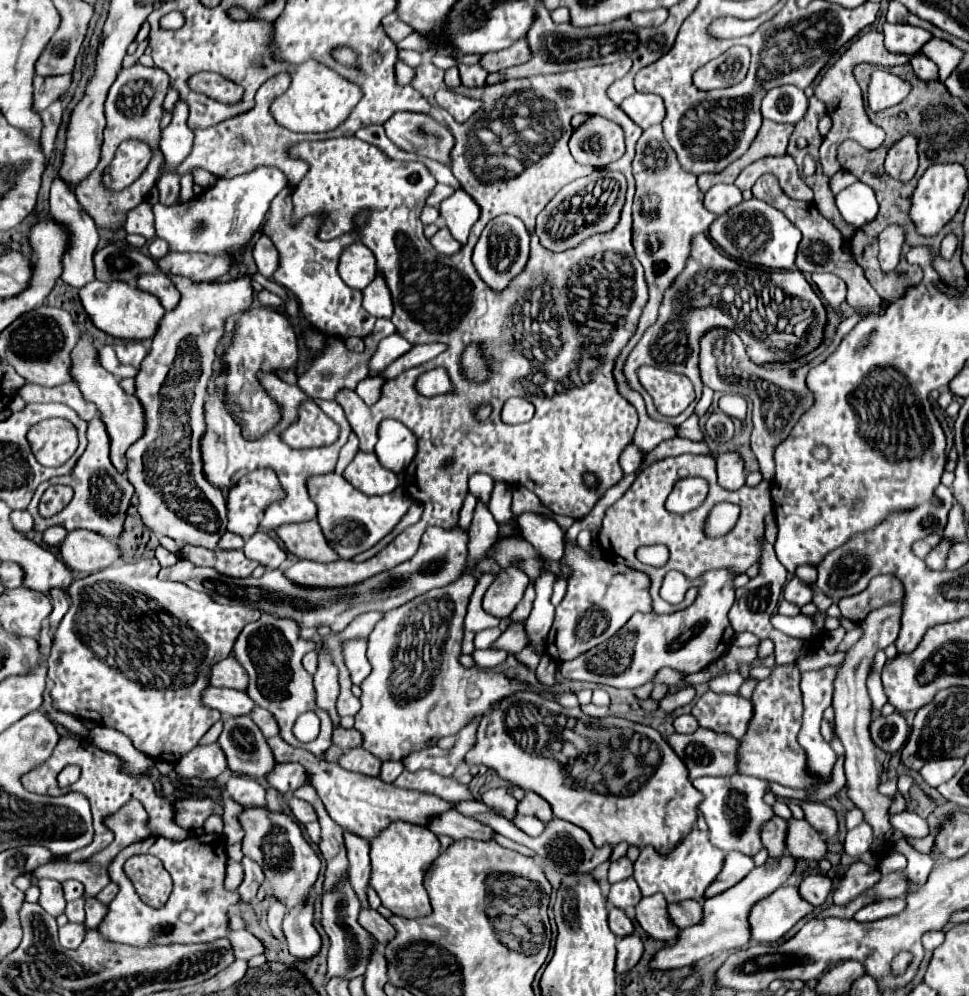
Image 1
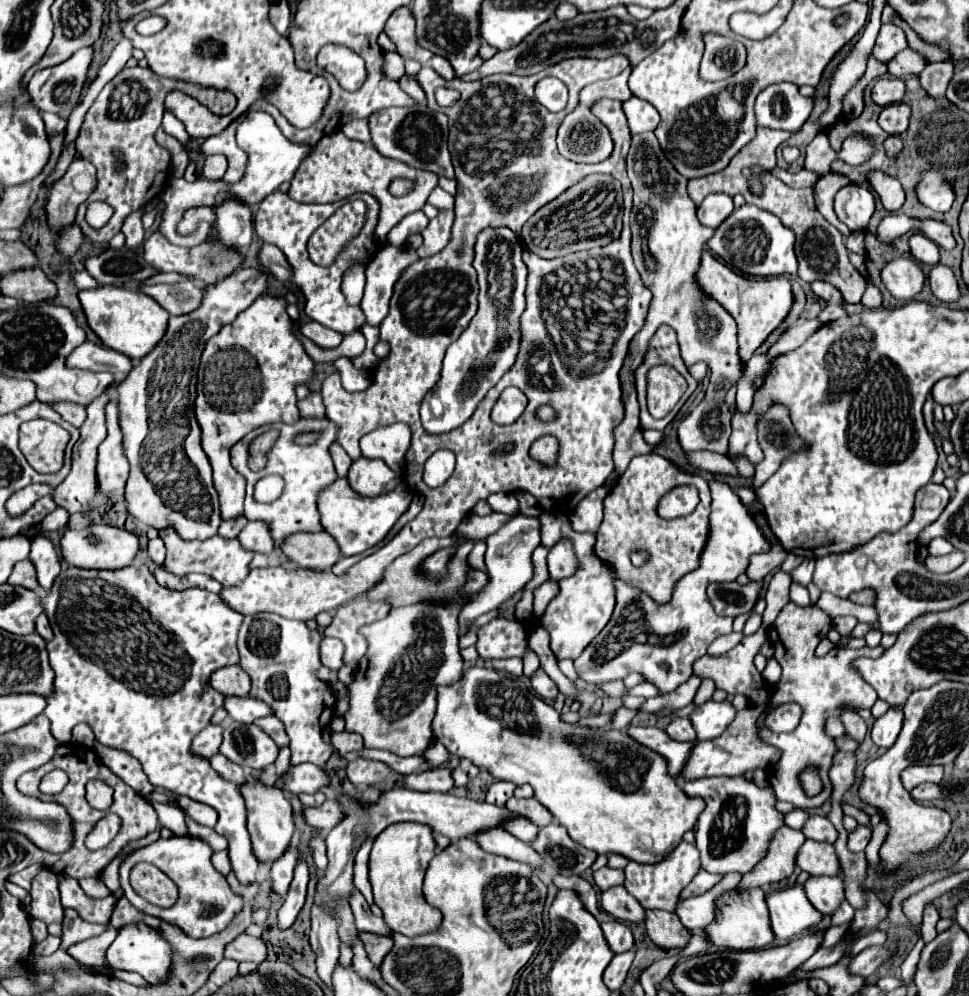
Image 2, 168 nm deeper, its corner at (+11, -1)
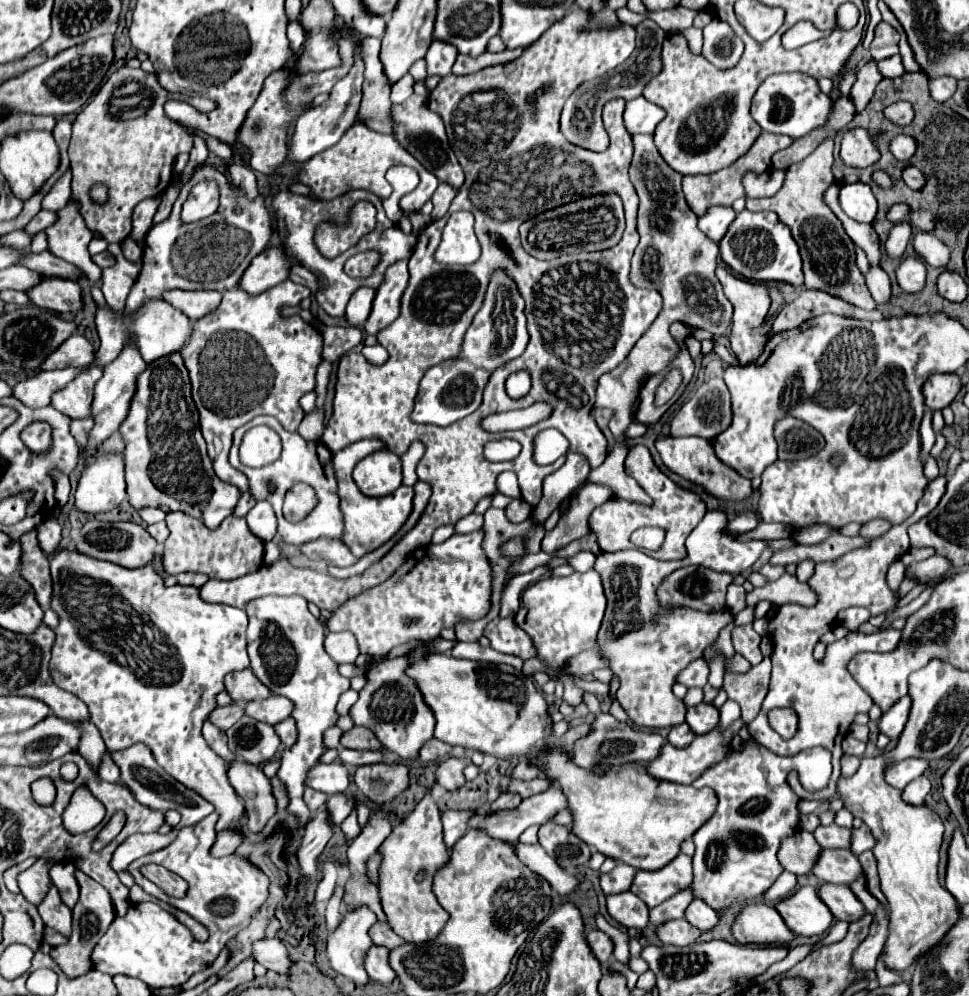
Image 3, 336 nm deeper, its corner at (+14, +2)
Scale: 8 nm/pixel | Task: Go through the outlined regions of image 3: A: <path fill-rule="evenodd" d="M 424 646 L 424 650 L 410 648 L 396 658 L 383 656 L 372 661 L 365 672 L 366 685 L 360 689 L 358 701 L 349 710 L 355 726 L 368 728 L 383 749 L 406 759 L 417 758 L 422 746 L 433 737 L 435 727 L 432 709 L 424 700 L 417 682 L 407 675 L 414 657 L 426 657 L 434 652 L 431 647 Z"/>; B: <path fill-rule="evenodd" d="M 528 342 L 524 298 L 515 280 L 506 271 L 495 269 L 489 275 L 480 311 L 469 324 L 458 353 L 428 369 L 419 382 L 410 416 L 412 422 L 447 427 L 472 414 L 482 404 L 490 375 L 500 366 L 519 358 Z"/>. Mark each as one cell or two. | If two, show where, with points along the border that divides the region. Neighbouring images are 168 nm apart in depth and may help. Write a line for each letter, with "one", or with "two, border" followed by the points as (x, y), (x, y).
A: one
B: one

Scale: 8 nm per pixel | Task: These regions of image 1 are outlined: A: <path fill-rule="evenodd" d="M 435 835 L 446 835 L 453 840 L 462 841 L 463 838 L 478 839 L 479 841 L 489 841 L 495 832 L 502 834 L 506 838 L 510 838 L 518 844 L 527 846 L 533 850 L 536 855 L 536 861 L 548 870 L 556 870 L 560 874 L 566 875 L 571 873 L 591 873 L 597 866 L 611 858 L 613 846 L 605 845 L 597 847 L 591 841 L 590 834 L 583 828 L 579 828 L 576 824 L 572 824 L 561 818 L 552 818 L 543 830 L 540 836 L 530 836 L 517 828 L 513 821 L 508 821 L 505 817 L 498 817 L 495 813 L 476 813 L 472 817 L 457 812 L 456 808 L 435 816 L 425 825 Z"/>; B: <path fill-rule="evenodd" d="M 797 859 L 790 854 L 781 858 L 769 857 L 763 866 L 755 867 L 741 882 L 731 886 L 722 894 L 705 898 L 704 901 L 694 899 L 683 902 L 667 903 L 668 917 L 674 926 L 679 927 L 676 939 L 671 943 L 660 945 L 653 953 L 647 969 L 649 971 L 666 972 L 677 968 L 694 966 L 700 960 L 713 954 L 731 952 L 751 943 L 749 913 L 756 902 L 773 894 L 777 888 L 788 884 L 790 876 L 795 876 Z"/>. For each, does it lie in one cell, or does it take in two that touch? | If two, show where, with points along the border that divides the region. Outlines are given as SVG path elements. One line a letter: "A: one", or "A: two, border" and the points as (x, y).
A: two, border (471, 817), (490, 826), (495, 831)
B: two, border (703, 901), (700, 921), (679, 929)

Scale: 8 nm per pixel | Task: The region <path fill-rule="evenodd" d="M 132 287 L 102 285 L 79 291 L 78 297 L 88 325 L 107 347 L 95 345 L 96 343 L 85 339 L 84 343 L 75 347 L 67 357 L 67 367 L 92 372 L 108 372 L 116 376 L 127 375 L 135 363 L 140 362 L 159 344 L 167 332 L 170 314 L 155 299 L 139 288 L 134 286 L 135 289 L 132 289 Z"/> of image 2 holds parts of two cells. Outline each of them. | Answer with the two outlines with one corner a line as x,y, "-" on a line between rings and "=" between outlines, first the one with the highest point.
102,285
90,290
80,290
78,297
89,327
102,344
112,351
123,353
132,362
138,363
153,351
165,336
170,314
155,299
140,291
139,288
134,286
135,289
132,289
132,287
=
85,339
67,357
66,366
92,372
108,372
116,376
131,372
135,363
129,357
95,344

